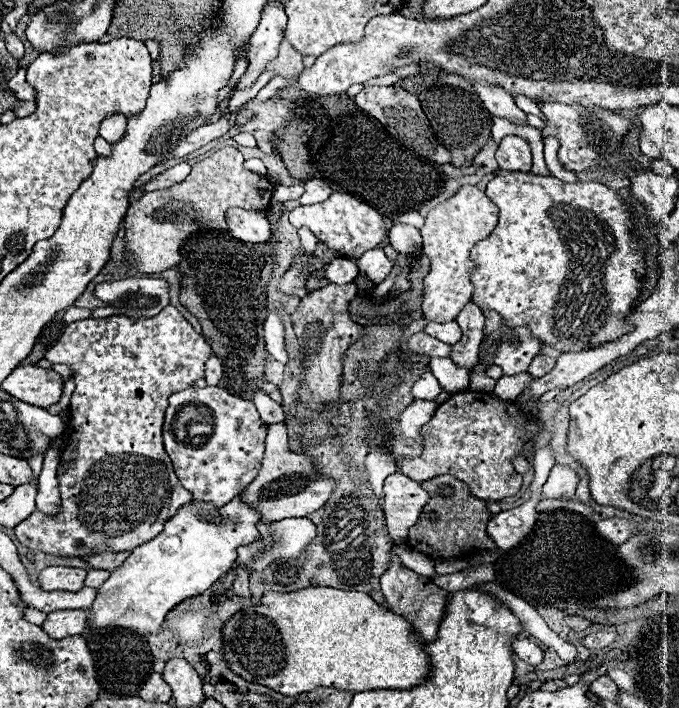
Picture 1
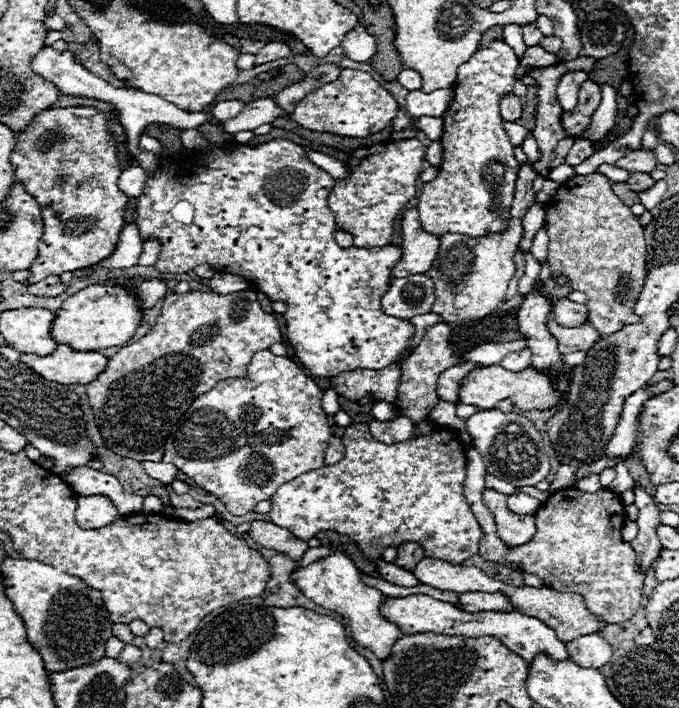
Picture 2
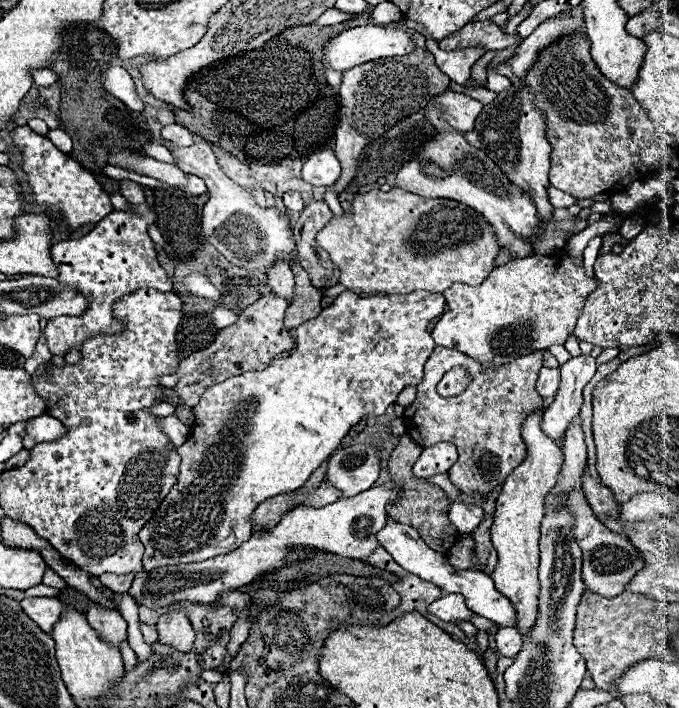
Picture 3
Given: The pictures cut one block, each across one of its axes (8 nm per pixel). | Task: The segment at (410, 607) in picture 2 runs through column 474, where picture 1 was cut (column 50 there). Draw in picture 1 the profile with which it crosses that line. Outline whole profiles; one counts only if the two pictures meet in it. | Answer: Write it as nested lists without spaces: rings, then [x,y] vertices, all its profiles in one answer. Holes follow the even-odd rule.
[[[54,610],[42,624],[50,638],[66,638],[82,634],[86,628],[86,610]]]

